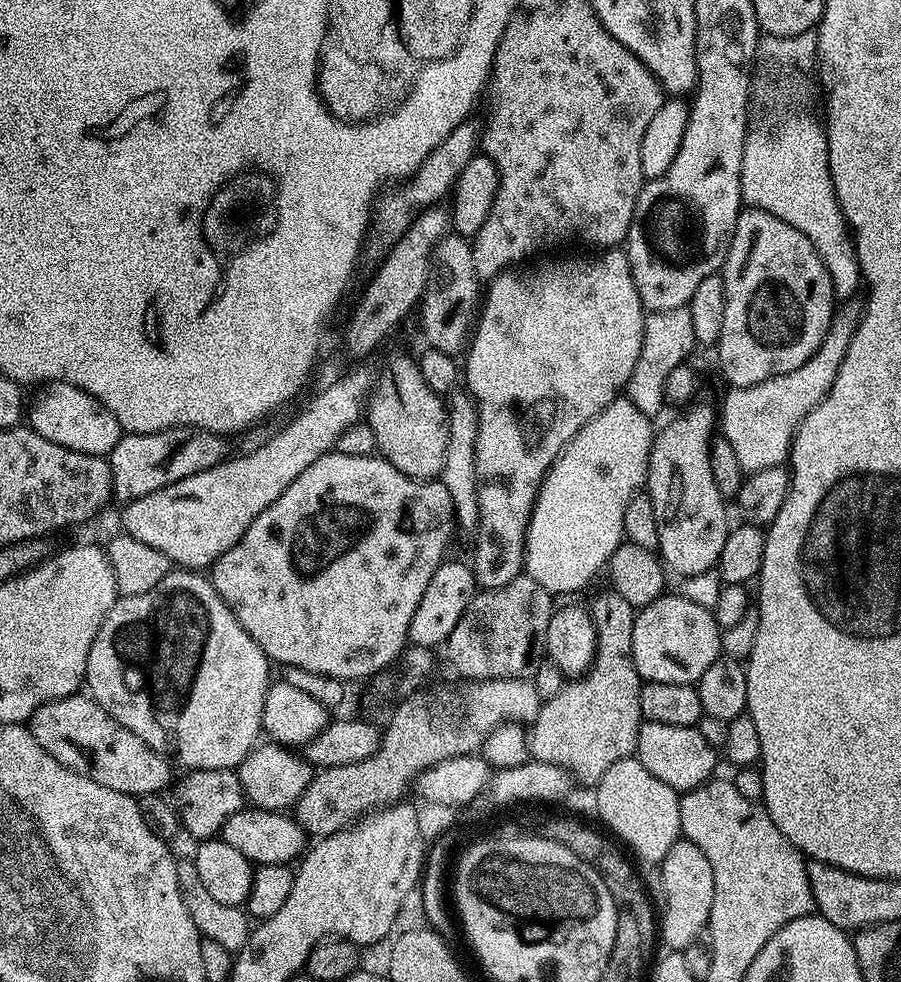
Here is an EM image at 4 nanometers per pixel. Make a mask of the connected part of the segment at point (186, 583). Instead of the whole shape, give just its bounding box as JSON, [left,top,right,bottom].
[86,570,270,770]

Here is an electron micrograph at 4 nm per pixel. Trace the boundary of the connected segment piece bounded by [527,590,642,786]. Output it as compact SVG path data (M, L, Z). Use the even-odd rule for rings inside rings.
M605 590L593 598L590 615L596 631L596 653L592 665L583 676L564 682L554 698L541 703L536 719L532 721L527 733L527 744L531 759L564 769L577 785L595 786L602 774L606 774L606 770L614 766L614 762L627 760L635 753L636 739L642 723L638 706L642 681L632 661L636 612L630 606L630 602L626 602L626 598L622 598L616 592Z

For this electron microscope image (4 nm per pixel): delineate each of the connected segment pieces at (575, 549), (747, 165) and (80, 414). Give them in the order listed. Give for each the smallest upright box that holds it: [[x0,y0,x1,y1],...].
[[523,398,654,594],[740,31,836,224],[26,382,122,457]]

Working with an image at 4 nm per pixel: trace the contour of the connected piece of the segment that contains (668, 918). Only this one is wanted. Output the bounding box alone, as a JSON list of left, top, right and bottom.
[658,838,714,950]

